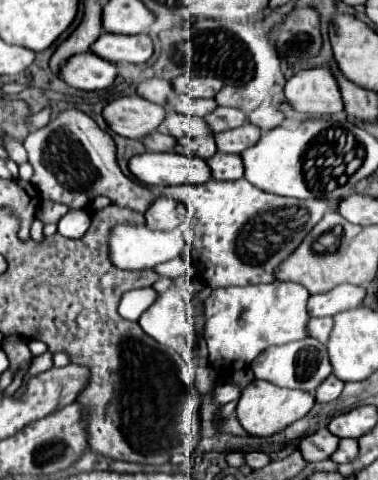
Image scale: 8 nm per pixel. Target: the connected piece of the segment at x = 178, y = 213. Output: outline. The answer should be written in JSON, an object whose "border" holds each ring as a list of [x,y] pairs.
{"border":[[[159,193],[147,209],[145,221],[151,225],[151,229],[175,229],[187,221],[187,207],[183,207],[181,201],[173,201],[171,197]]]}

